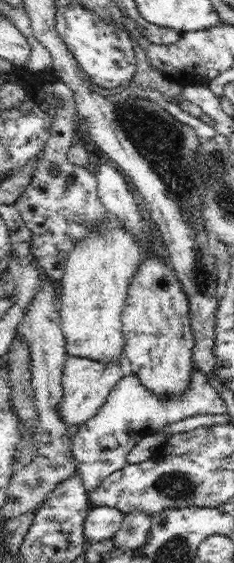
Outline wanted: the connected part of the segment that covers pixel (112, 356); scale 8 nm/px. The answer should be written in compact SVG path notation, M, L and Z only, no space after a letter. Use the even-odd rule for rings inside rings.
M108 214L108 219L107 219L107 226L105 226L105 228L103 228L103 230L101 230L99 234L98 232L91 232L89 236L85 236L85 238L79 240L79 242L75 244L75 246L71 249L71 252L69 253L69 256L67 257L67 260L66 260L65 272L63 273L63 276L60 278L62 293L61 293L61 298L59 299L61 300L61 308L59 309L60 325L61 325L64 337L65 337L65 348L66 348L68 356L79 356L79 357L83 357L83 358L87 358L91 360L101 361L103 363L108 363L109 361L116 361L119 358L119 356L121 356L121 353L124 351L124 346L125 346L125 337L124 337L124 334L122 333L122 310L124 309L124 306L126 305L126 298L128 295L128 286L129 286L129 283L131 282L130 278L135 274L135 272L138 271L138 266L140 265L139 260L141 260L141 252L139 252L139 245L137 244L137 239L135 239L124 228L120 220L118 220L117 218L115 218L115 220L109 219L109 214Z

